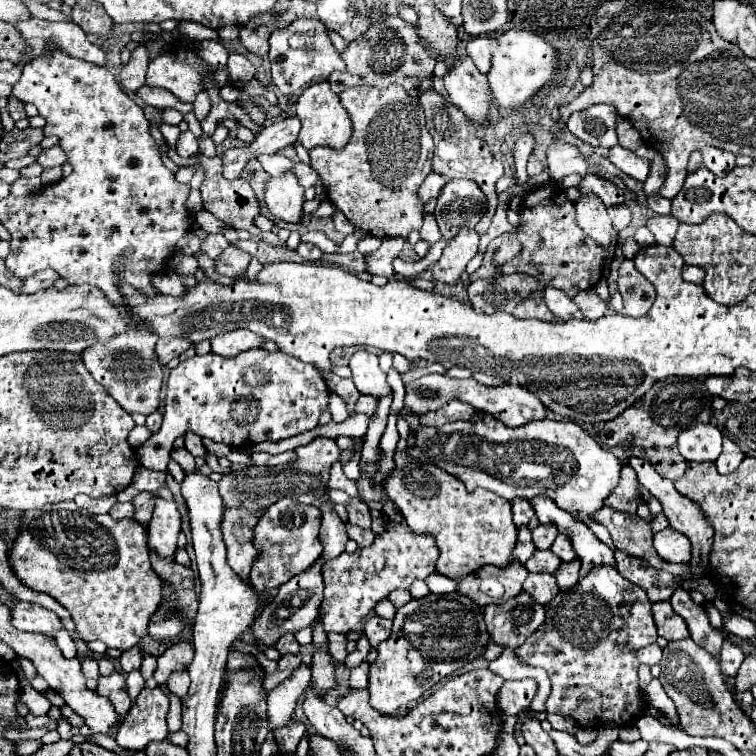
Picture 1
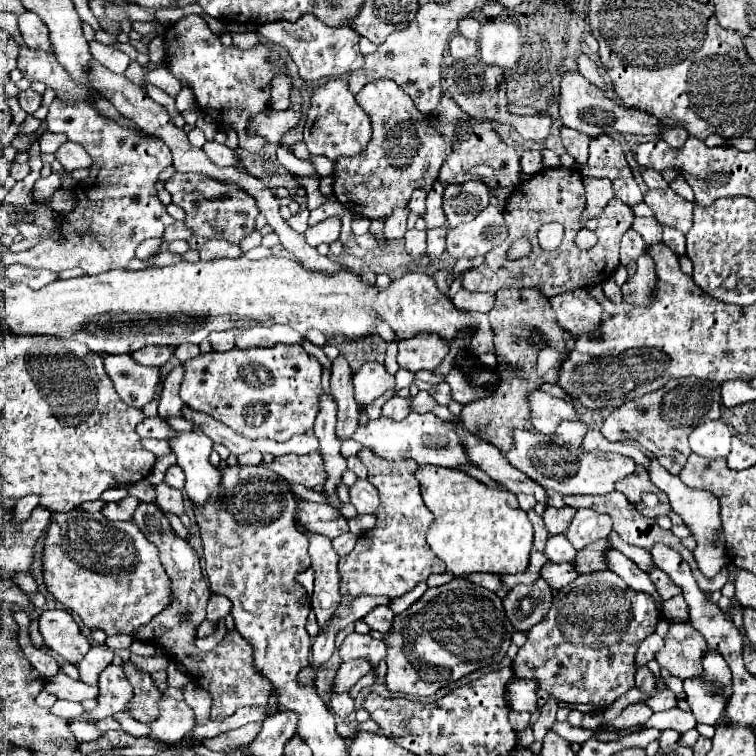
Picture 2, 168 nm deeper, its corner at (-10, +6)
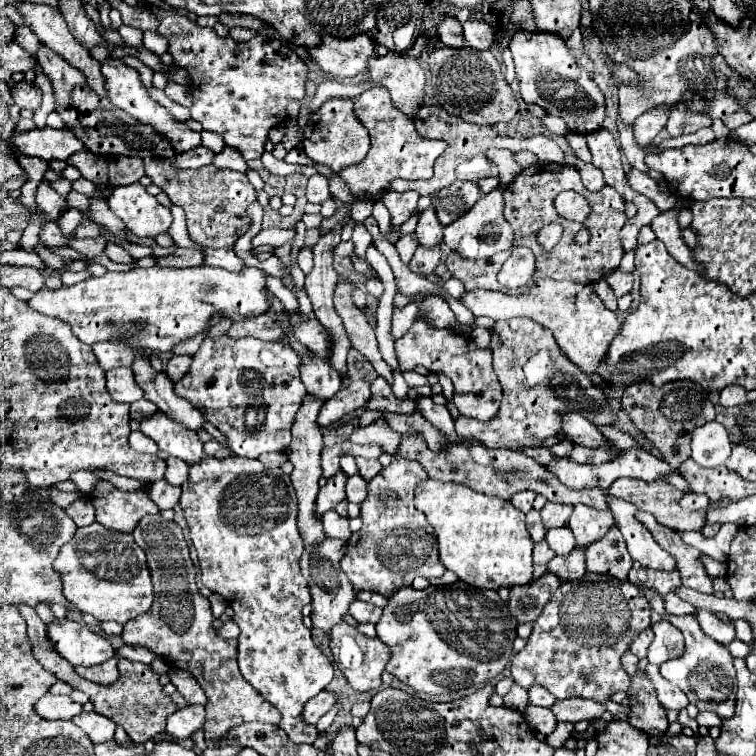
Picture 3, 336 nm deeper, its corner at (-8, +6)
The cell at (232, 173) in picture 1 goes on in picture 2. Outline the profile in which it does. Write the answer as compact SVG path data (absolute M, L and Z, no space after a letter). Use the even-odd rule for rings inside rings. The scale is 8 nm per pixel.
M215 141L213 143L205 143L203 151L217 165L237 165L237 161L239 161L239 157L235 155L233 149L229 149L227 145L219 145Z

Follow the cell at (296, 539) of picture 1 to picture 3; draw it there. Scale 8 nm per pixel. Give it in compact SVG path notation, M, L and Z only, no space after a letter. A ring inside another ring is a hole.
M333 509L327 511L327 513L321 517L321 523L323 523L325 535L329 535L329 537L339 537L339 539L345 539L345 541L351 537L347 517L337 515Z

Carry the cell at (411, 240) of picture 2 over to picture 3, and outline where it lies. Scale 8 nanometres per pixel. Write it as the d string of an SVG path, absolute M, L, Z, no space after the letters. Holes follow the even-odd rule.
M415 233L401 237L401 239L395 243L395 247L397 247L399 255L401 255L401 261L403 261L403 263L409 263L411 257L413 257L413 253L415 253L415 249L417 249L417 237L415 237Z

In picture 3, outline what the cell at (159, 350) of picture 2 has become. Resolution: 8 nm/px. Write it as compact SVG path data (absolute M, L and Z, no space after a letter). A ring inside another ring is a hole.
M97 341L91 347L103 371L115 369L115 367L129 367L133 363L135 353L131 353L129 347L125 349L123 345L115 345L111 341Z

